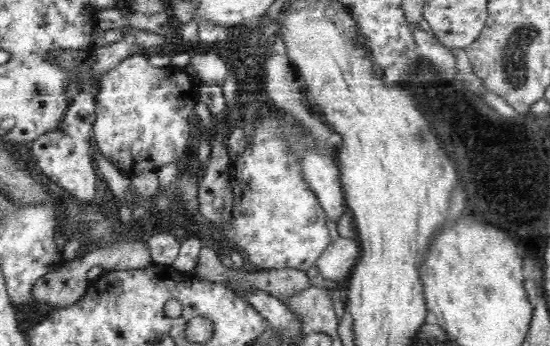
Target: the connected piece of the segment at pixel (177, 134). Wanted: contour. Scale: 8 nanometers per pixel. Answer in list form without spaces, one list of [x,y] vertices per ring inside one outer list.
[[[55,48],[47,53],[48,59],[60,67],[70,83],[77,83],[79,92],[83,94],[87,81],[94,79],[97,93],[94,95],[95,119],[93,131],[99,151],[106,159],[118,167],[130,178],[149,171],[159,169],[163,165],[176,162],[184,155],[189,139],[189,117],[193,114],[195,90],[183,68],[177,66],[151,66],[147,58],[135,53],[127,59],[122,59],[115,67],[109,68],[102,74],[93,74],[93,65],[97,63],[97,49],[87,48]]]

